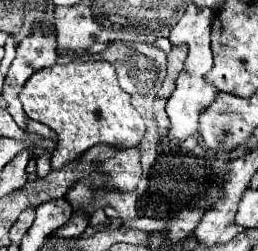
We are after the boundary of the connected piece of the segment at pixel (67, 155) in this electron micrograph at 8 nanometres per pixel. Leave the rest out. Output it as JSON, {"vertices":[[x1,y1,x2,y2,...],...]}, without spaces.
{"vertices":[[70,61,68,65,56,63,48,69,40,69,38,73,34,73,34,77,30,77,30,81,26,81,20,93,20,101,30,119,48,125,58,135,58,145,52,153,52,169,60,169,64,163,78,159,86,149,90,149,96,143,114,145,118,149,136,147,146,131,144,119,130,105,130,95,120,89,116,71,106,61]]}

